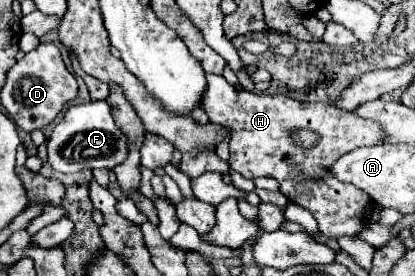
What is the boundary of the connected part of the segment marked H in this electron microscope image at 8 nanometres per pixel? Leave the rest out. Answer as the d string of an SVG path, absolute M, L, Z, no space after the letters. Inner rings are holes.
M207 73L207 91L203 95L203 109L209 115L209 121L231 131L227 163L233 171L239 171L247 179L275 177L279 181L279 191L291 203L311 211L319 223L319 231L327 239L359 235L359 231L363 231L367 225L363 223L363 211L367 211L367 203L373 201L365 191L335 179L335 175L331 175L331 163L357 147L379 145L385 139L379 123L329 103L307 103L285 95L263 95L251 91L237 93L225 77L211 73ZM293 127L317 131L321 135L319 143L313 149L295 147L289 139L289 129Z

